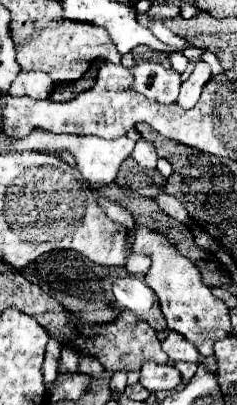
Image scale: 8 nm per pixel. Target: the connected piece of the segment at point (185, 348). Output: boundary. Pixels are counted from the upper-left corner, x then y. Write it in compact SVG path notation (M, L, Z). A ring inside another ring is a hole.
M170 331L170 335L162 341L162 351L168 355L169 360L177 362L182 361L200 361L202 357L198 351L194 351L194 345L182 339L178 333Z

